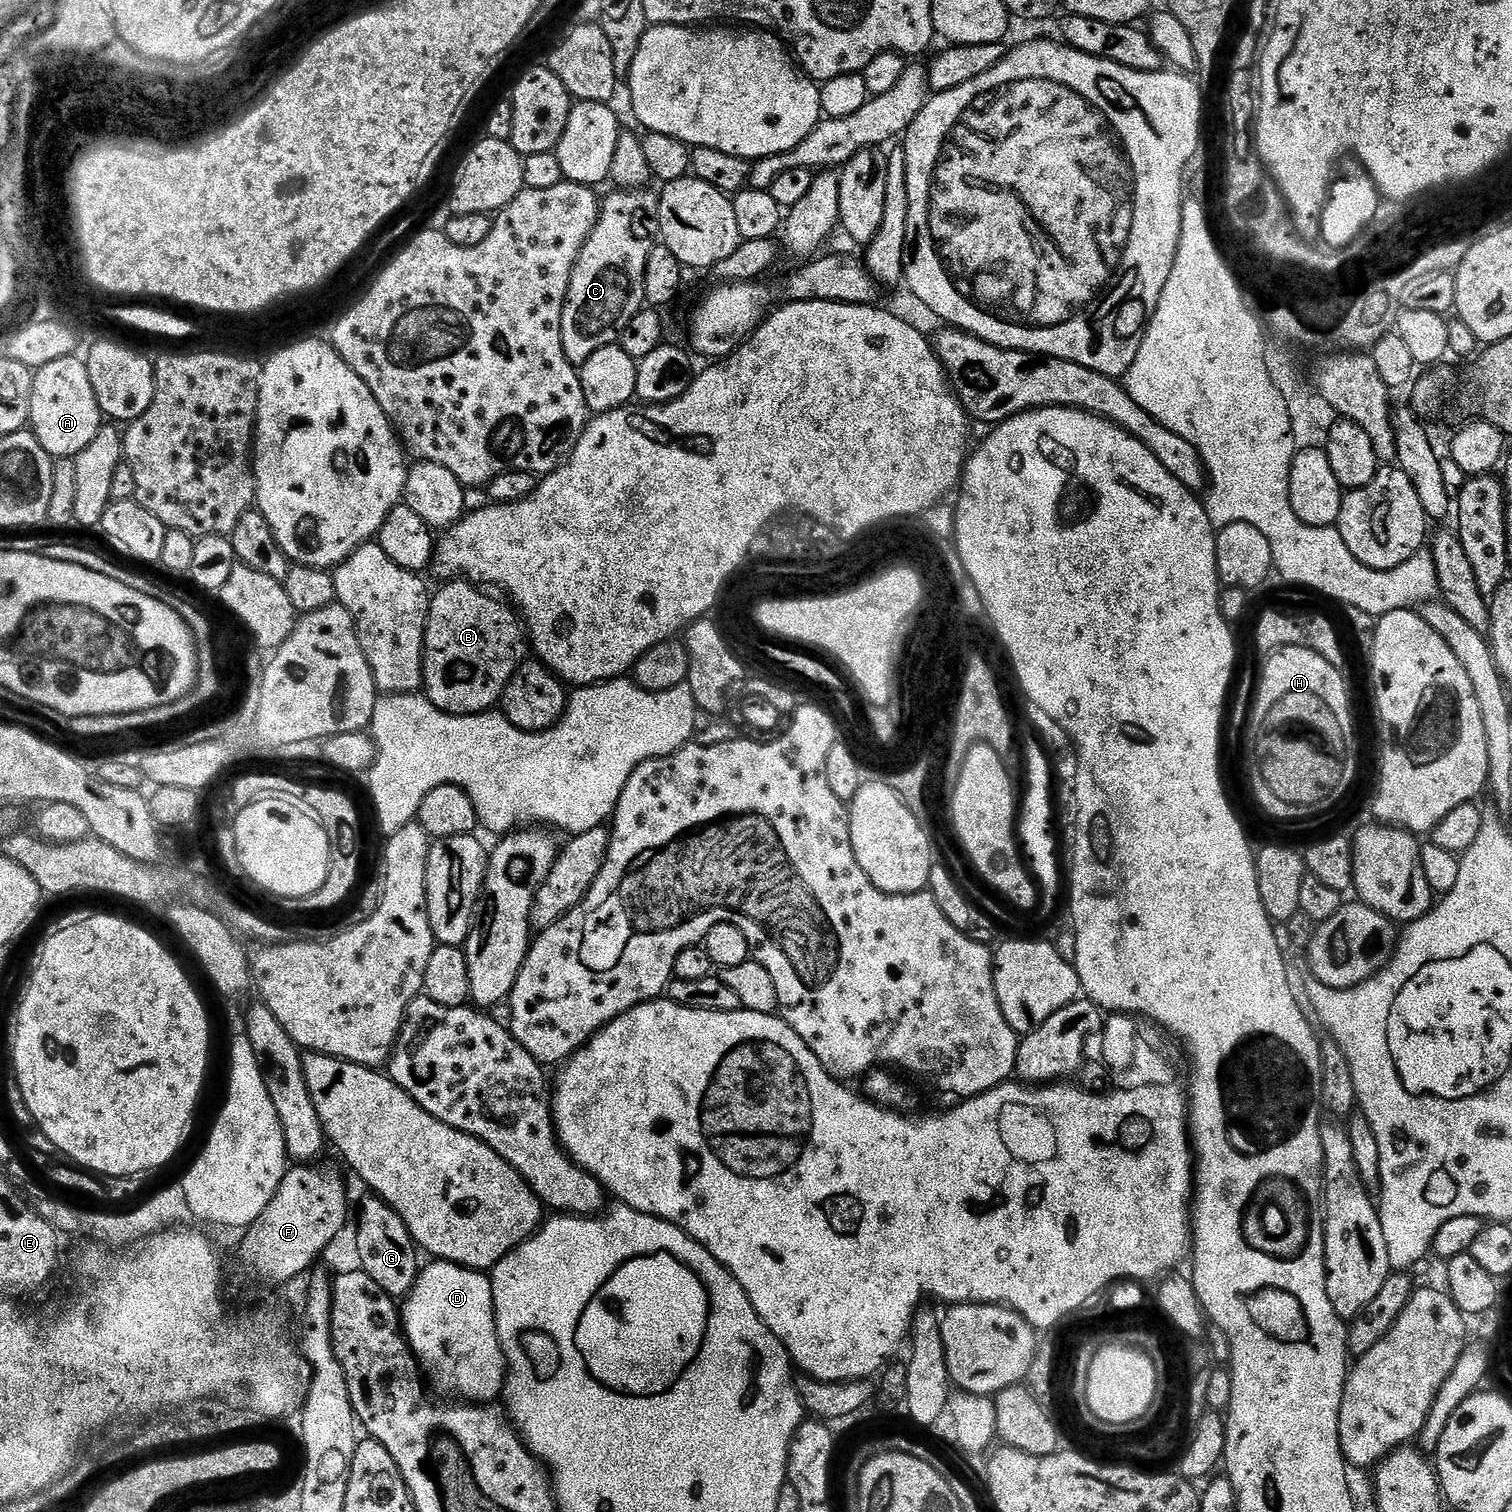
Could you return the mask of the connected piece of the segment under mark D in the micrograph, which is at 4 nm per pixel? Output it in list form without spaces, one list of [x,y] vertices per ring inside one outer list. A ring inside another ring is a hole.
[[[433,1259],[428,1263],[432,1264],[417,1271],[412,1293],[402,1300],[404,1339],[427,1379],[448,1395],[445,1397],[491,1405],[501,1399],[506,1379],[492,1281],[483,1271],[463,1268],[448,1260]]]

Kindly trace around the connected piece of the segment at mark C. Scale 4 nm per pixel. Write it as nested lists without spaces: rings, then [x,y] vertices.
[[[612,190],[607,197],[603,197],[600,206],[600,217],[594,226],[594,230],[590,234],[590,238],[582,246],[582,250],[576,259],[576,265],[572,271],[570,278],[570,286],[568,293],[564,299],[564,309],[562,310],[562,350],[566,350],[566,358],[572,364],[577,366],[586,362],[586,358],[590,358],[590,354],[594,354],[594,350],[602,350],[602,346],[610,346],[617,343],[620,339],[620,328],[626,322],[630,322],[630,318],[634,318],[634,314],[638,314],[641,308],[645,307],[644,298],[644,275],[646,274],[646,258],[650,258],[650,250],[656,247],[660,234],[660,219],[658,219],[658,206],[660,205],[659,195],[652,190]]]

